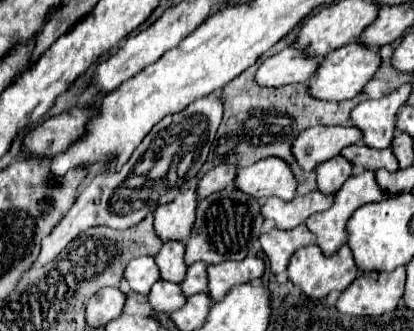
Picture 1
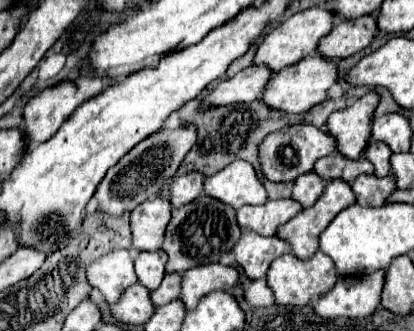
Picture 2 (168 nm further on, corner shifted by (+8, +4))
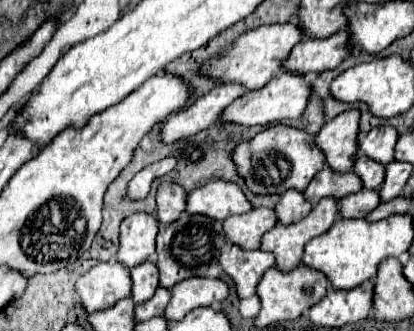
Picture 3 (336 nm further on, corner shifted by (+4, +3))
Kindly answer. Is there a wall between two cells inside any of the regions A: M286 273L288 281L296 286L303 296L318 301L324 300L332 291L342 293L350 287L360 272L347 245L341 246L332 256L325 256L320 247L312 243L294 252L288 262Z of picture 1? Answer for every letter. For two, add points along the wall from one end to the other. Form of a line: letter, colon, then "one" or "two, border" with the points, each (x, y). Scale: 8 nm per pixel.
A: one

